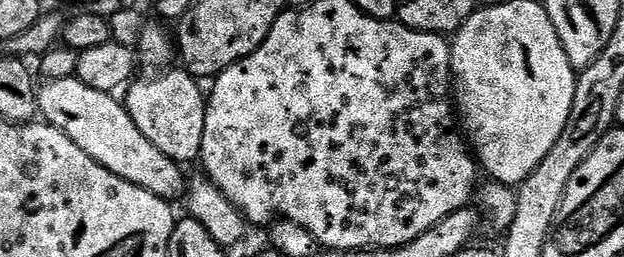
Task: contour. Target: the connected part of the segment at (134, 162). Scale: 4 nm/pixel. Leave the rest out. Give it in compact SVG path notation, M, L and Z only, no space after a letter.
M76 77L47 80L37 92L37 110L47 124L58 127L86 155L112 174L169 203L175 202L175 197L185 196L186 180L180 170L183 168L170 159L170 155L162 155L162 151L142 135L142 131L134 126L128 109L113 94L86 87Z

